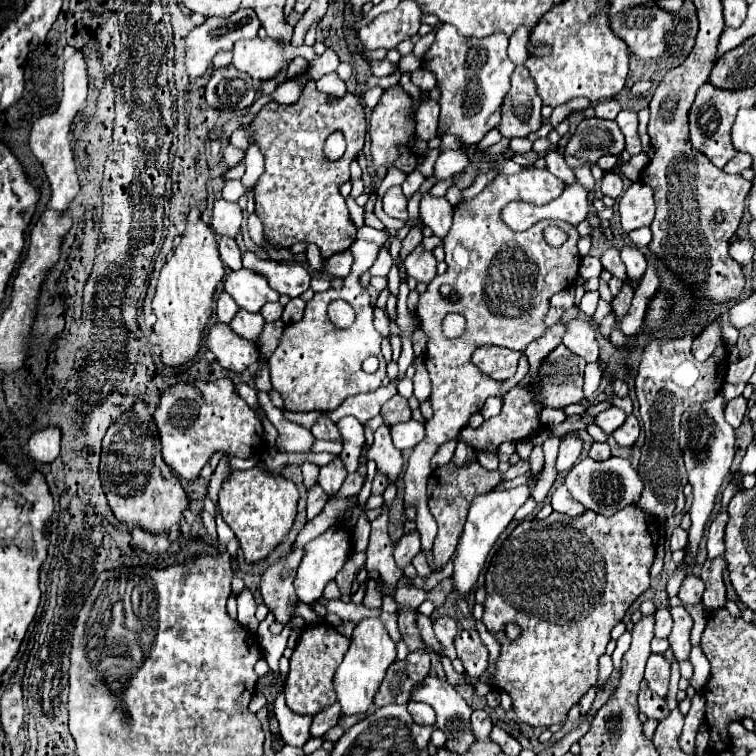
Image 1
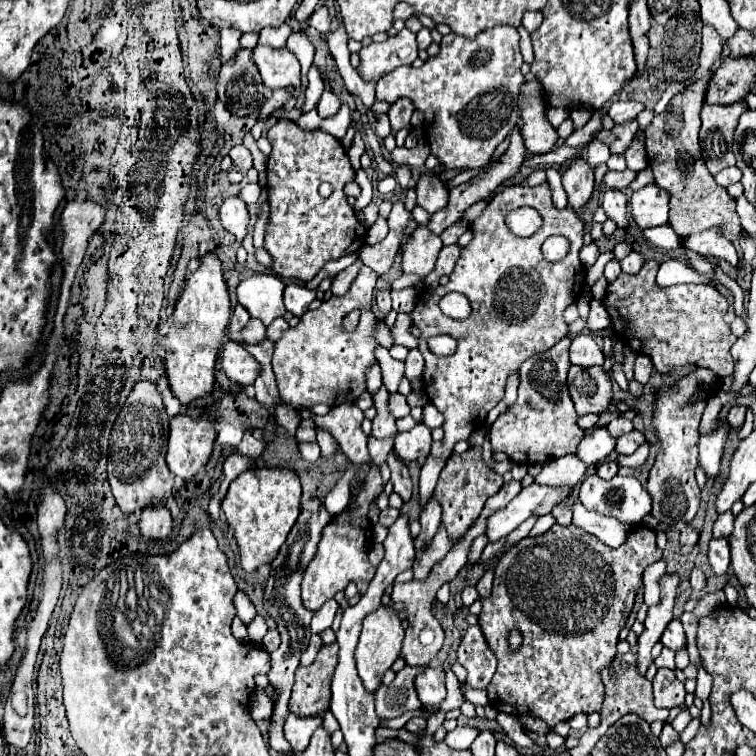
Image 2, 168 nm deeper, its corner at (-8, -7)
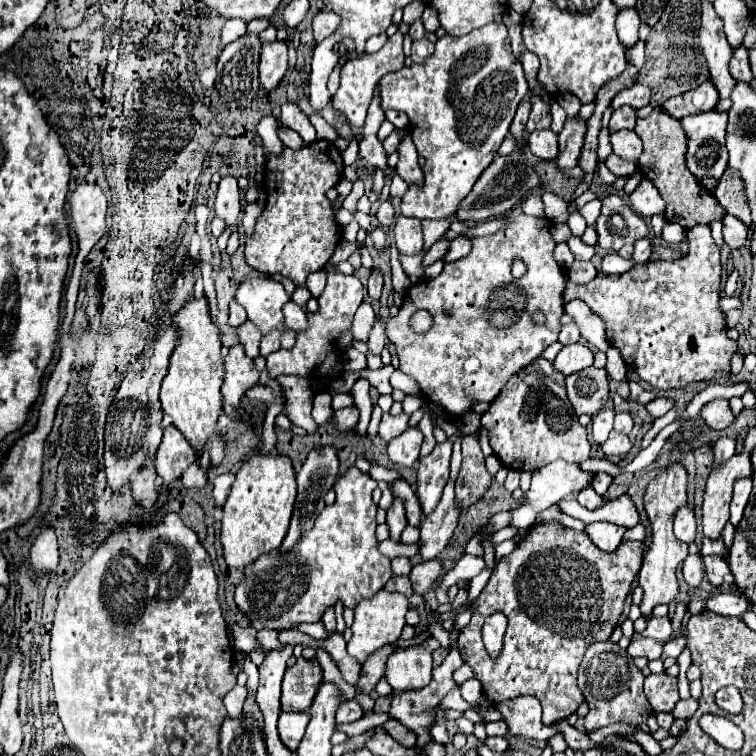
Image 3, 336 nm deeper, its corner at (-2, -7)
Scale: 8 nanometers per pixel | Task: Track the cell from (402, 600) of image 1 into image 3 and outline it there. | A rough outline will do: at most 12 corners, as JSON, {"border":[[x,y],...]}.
{"border":[[459,436],[453,444],[450,478],[433,515],[421,523],[419,555],[439,555],[459,521],[455,481],[461,464]]}

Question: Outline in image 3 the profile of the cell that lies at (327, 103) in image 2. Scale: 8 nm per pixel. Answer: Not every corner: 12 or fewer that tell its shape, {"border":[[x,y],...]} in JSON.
{"border":[[319,113],[309,117],[317,139],[333,142],[338,134]]}

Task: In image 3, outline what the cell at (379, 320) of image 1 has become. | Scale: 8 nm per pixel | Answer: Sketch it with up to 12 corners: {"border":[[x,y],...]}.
{"border":[[373,271],[367,293],[371,299],[381,297],[383,275]]}

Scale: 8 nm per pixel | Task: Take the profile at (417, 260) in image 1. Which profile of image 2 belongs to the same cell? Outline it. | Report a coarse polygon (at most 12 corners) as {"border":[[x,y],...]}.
{"border":[[417,227],[403,245],[403,271],[427,277],[439,235]]}

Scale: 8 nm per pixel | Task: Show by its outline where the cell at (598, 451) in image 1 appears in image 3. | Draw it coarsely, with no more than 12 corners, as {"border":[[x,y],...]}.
{"border":[[595,473],[591,487],[605,493],[613,477],[607,473]]}

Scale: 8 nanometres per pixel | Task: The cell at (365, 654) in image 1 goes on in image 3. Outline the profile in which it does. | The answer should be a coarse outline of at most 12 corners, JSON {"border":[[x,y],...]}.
{"border":[[379,591],[355,607],[347,651],[359,665],[405,627],[409,599]]}

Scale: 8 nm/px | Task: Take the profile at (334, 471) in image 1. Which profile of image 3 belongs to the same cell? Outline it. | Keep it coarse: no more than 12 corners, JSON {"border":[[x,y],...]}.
{"border":[[277,379],[287,397],[287,417],[309,435],[317,433],[311,417],[313,391],[307,379]]}

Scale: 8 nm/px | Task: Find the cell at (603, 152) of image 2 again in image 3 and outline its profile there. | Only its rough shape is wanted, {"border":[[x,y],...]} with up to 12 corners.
{"border":[[607,127],[599,133],[597,157],[605,161],[611,155]]}

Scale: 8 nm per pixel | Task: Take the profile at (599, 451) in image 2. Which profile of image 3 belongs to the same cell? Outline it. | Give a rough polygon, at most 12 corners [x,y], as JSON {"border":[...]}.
{"border":[[613,409],[599,411],[591,421],[593,441],[605,443],[613,429]]}

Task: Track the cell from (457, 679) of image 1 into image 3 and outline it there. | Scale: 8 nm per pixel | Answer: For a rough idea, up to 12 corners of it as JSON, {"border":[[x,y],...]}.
{"border":[[503,720],[486,722],[488,736],[505,736],[507,725]]}

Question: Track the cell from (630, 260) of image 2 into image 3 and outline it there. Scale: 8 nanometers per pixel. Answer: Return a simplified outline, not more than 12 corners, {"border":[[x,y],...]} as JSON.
{"border":[[647,239],[635,241],[631,261],[643,265],[649,261],[651,243]]}

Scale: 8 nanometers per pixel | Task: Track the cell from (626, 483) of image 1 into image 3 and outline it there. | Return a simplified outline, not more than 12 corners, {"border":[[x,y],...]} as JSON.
{"border":[[585,487],[577,501],[583,507],[597,509],[609,503],[593,487]]}

